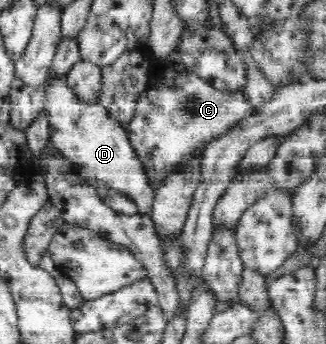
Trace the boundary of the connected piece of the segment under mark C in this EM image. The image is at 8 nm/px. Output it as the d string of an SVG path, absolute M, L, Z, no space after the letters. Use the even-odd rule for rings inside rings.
M188 71L179 73L170 81L155 80L155 83L140 94L133 118L122 127L127 133L135 154L144 166L151 188L157 189L171 172L177 172L179 166L187 164L187 160L193 160L193 156L197 156L195 150L200 150L202 153L213 140L225 134L229 128L235 128L243 118L255 114L256 108L247 101L247 97L241 91L216 89L206 80Z

